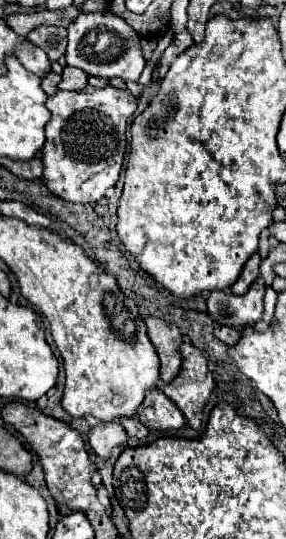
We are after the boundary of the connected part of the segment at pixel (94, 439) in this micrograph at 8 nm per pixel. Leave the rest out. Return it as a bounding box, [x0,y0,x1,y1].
[89,422,127,458]

